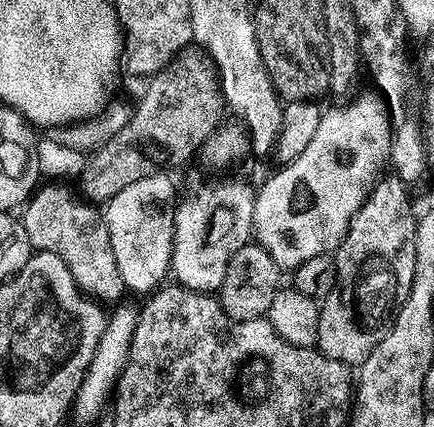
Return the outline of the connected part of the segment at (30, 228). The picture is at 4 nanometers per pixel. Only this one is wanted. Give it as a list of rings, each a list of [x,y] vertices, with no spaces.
[[[62,182],[43,183],[21,209],[20,219],[31,249],[59,256],[68,270],[72,270],[78,289],[87,296],[99,302],[118,300],[124,293],[124,285],[120,270],[116,270],[116,256],[112,254],[103,213],[95,205],[79,199],[76,192],[74,197],[73,190],[64,185]]]

